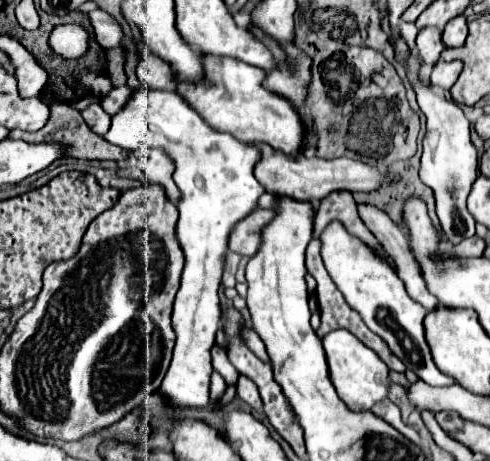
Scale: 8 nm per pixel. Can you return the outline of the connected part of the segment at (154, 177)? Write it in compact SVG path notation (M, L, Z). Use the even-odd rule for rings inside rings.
M146 150L146 156L142 160L138 160L140 170L144 172L146 180L150 184L160 184L166 190L166 196L170 198L170 202L178 202L180 198L180 190L172 180L174 174L174 164L168 156L164 156L162 150Z

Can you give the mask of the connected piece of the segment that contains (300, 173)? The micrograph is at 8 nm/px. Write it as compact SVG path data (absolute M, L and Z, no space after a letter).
M252 144L260 150L260 160L254 166L256 180L266 188L266 192L276 192L282 196L290 196L294 200L308 200L312 204L318 204L324 196L328 196L334 190L350 190L350 192L372 192L378 190L384 184L384 174L376 166L368 166L358 160L350 158L334 158L334 160L322 160L322 158L308 158L302 154L284 154L268 144Z

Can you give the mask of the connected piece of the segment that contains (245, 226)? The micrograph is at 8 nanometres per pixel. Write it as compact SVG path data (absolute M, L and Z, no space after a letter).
M254 208L250 216L242 218L230 232L228 250L240 254L240 256L254 256L254 252L260 248L260 230L266 222L274 218L272 210Z

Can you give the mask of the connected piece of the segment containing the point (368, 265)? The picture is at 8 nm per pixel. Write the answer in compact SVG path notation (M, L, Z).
M338 220L330 222L318 236L318 240L322 242L320 252L330 278L334 280L350 308L362 316L366 326L374 334L378 334L390 346L390 350L406 364L406 368L416 372L416 376L426 384L430 386L454 384L456 380L450 380L450 376L438 372L436 364L432 362L430 348L424 340L422 324L428 312L422 308L422 304L408 296L404 282L398 278L398 274L382 258L378 258L360 238L348 234L344 224Z

